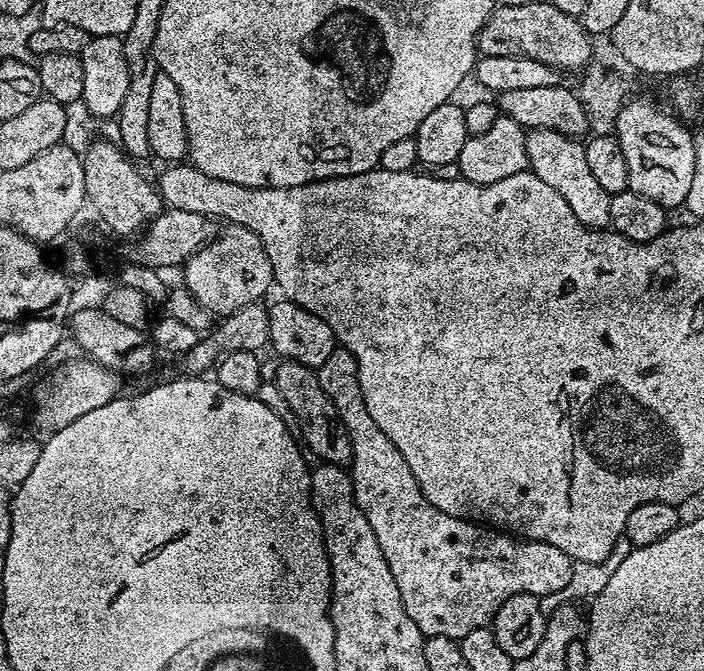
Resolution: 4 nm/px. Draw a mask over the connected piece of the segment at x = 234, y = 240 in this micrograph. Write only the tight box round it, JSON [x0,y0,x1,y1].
[183,224,273,318]

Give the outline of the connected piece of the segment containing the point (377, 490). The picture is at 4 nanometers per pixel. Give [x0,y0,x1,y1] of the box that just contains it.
[315,346,573,642]

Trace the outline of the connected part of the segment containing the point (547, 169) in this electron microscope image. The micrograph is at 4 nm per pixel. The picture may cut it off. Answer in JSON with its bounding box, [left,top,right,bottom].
[528,128,612,229]

